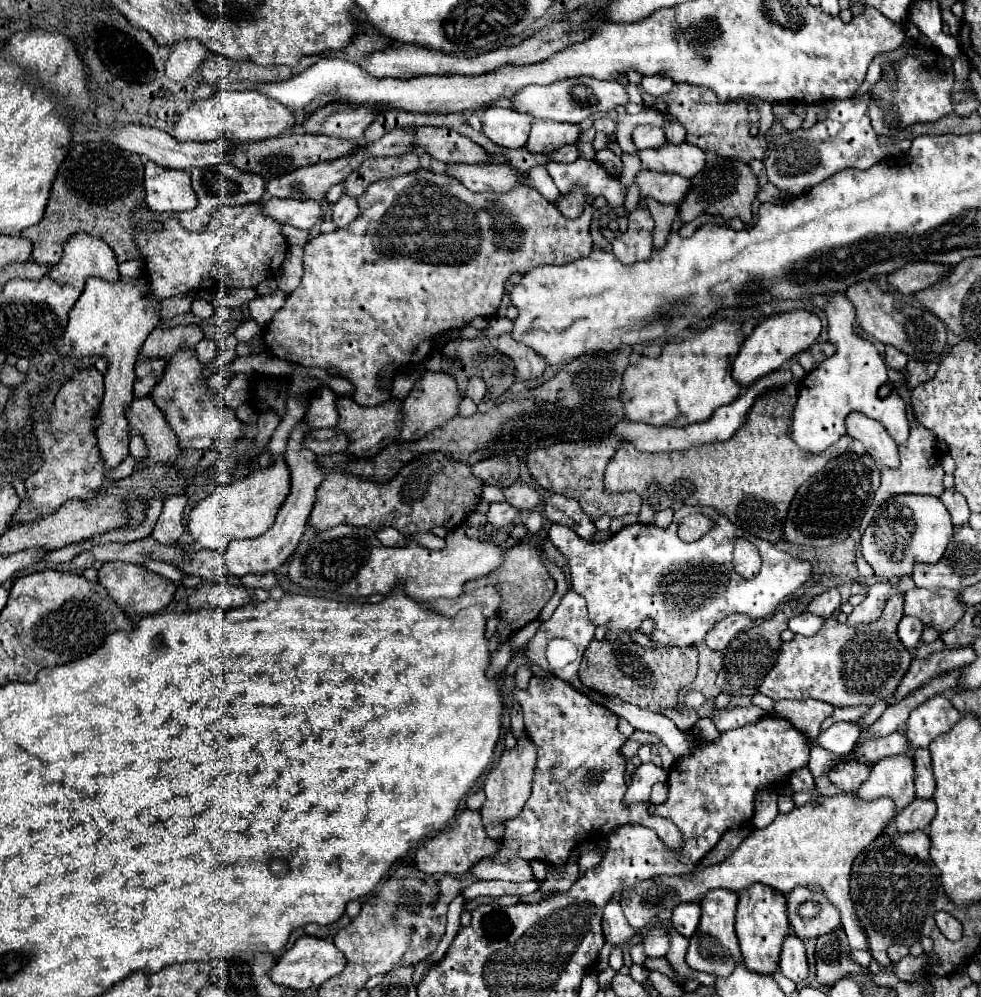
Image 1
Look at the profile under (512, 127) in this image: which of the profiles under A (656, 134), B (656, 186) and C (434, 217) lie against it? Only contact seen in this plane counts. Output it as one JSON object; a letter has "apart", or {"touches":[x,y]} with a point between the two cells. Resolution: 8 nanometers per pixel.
{"A":"apart","B":"apart","C":"apart"}

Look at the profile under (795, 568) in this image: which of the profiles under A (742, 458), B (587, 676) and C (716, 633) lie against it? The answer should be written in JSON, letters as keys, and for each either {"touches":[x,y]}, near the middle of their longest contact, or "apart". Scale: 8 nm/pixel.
{"A":{"touches":[730,521]},"B":{"touches":[618,642]},"C":{"touches":[725,618]}}

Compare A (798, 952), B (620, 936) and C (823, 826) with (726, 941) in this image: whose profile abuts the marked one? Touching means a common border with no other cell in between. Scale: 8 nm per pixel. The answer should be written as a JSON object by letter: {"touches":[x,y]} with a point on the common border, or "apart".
{"A":"apart","B":"apart","C":{"touches":[719,888]}}

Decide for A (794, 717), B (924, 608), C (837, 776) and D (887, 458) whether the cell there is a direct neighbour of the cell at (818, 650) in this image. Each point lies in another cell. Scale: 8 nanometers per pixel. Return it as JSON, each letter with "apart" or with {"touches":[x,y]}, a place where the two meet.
{"A":{"touches":[807,699]},"B":{"touches":[903,604]},"C":"apart","D":"apart"}

